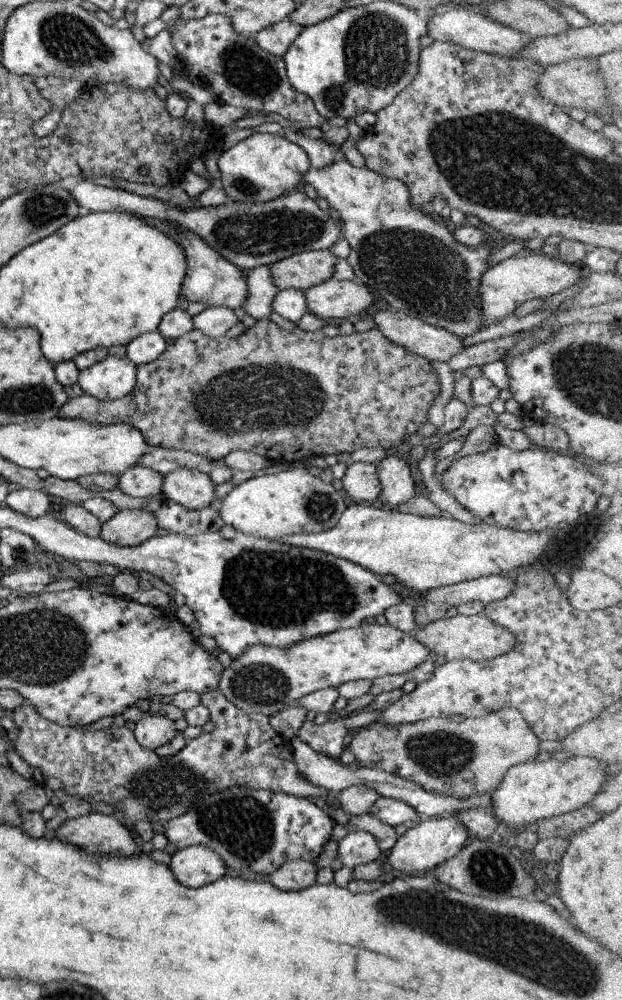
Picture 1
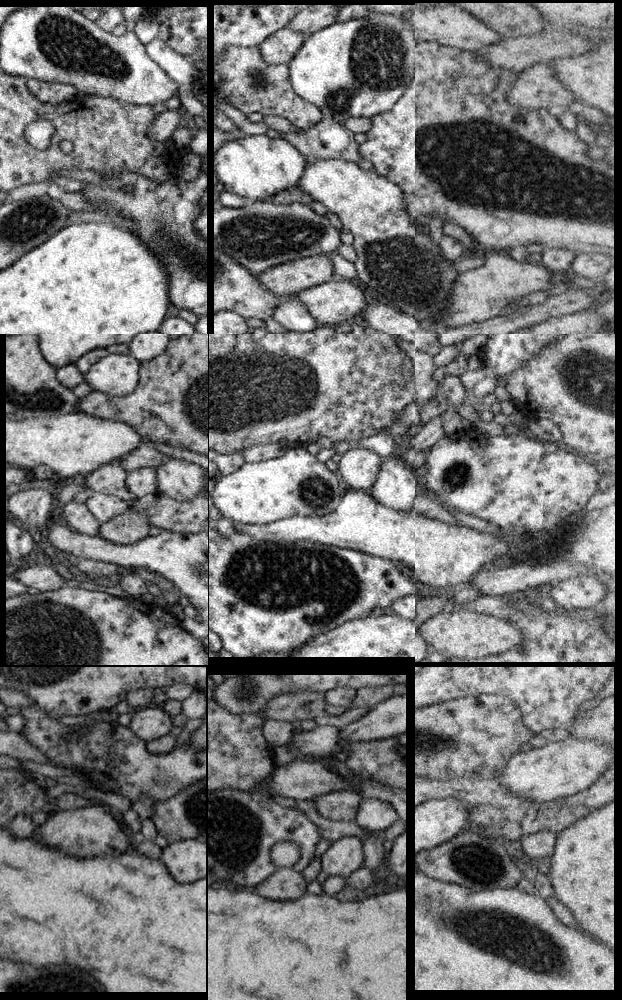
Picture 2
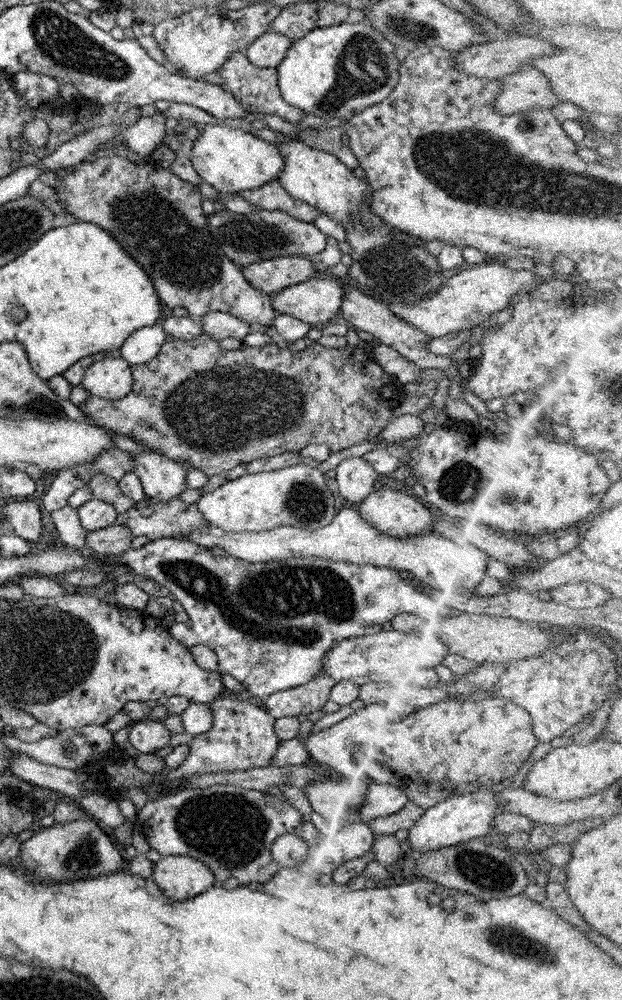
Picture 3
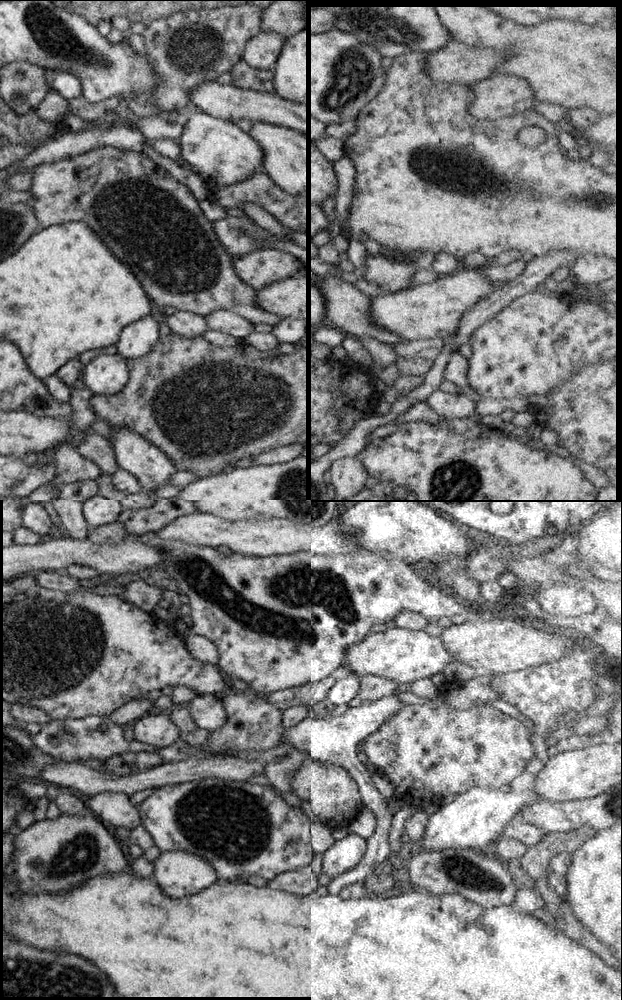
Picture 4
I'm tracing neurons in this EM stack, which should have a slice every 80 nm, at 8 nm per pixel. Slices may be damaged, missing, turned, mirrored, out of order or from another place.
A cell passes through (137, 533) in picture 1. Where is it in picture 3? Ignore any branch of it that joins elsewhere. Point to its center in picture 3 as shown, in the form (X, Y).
(114, 540)

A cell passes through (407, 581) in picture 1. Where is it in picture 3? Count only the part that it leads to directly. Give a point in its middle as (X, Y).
(432, 559)

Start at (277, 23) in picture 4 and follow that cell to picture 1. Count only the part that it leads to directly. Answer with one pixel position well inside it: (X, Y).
(319, 8)

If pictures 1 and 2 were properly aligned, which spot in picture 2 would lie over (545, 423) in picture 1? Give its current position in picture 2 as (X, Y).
(537, 418)

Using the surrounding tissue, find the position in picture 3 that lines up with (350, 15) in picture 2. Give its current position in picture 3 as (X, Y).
(341, 14)

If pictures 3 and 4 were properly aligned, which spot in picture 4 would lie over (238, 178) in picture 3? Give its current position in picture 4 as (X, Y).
(235, 174)

